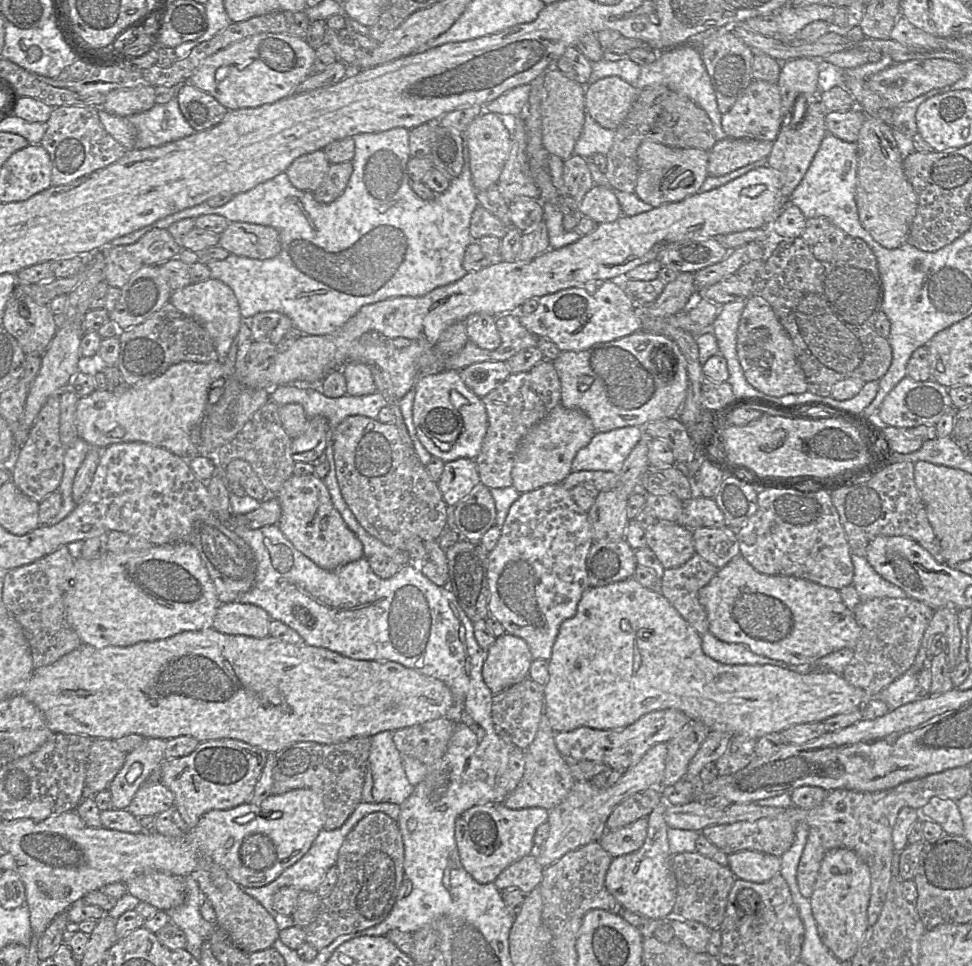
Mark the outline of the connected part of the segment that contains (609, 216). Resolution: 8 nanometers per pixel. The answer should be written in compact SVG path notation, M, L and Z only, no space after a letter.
M595 184L584 196L578 212L598 224L614 222L623 216L619 201L612 190Z

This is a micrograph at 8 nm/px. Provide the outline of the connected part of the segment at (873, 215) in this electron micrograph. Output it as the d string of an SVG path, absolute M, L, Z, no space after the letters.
M867 116L859 132L856 204L864 229L881 246L896 249L905 244L917 212L918 197L905 176L903 158L892 134L892 127Z

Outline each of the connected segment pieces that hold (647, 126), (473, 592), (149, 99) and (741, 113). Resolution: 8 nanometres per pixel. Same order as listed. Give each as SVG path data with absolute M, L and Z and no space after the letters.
M663 85L647 86L639 91L627 117L617 128L611 148L606 154L604 176L614 189L635 193L639 172L637 149L643 141L653 141L674 148L710 151L717 140L707 113L692 100Z
M460 538L445 551L448 563L448 587L454 593L459 606L472 622L485 620L489 615L490 590L487 582L488 551L480 542Z
M142 86L112 90L107 94L101 108L112 115L129 117L148 111L154 105L155 87Z
M753 79L731 109L722 116L725 134L732 139L752 139L774 142L782 122L781 93L777 83Z

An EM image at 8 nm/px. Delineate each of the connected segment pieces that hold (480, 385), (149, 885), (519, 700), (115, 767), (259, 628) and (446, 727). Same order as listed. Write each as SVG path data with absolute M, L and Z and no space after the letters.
M507 361L477 362L459 372L466 386L481 398L497 388L511 374Z
M151 871L141 874L127 883L127 892L147 902L158 910L167 911L180 906L186 896L183 877L165 872Z
M527 677L495 694L492 698L491 712L497 729L506 732L514 746L526 750L536 736L541 716L544 713L544 687Z
M99 738L92 741L87 760L85 779L85 786L91 791L91 796L94 796L99 791L108 789L114 777L123 767L126 755L126 752L117 748L114 740Z
M234 601L219 605L212 627L222 634L262 639L269 636L270 621L262 608Z
M443 717L422 724L398 729L393 732L393 741L402 756L415 758L427 767L430 767L445 753L453 730L453 722Z

